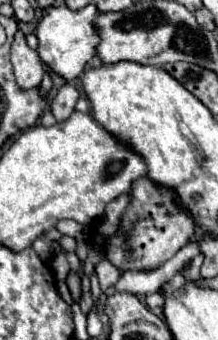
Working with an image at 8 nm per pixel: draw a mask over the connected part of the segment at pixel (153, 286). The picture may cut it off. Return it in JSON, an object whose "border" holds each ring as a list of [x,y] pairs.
{"border":[[[197,244],[183,246],[171,260],[167,260],[161,268],[153,272],[125,272],[119,282],[115,284],[115,290],[119,292],[133,292],[133,294],[153,294],[159,292],[163,284],[167,284],[175,272],[179,272],[189,260],[197,256]]]}

